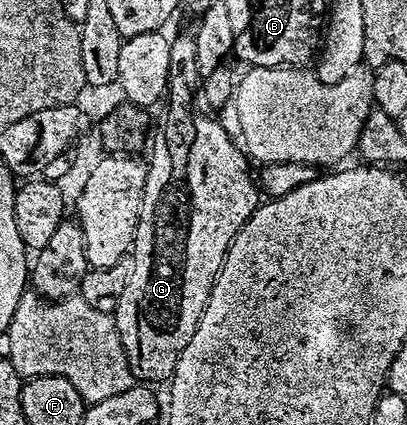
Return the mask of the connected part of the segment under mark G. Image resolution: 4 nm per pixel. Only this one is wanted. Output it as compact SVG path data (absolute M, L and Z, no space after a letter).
M192 63L172 69L167 89L169 113L153 144L153 157L147 160L141 221L131 249L131 278L123 294L117 297L111 312L129 359L130 370L141 382L172 381L175 366L203 318L213 292L213 283L221 273L233 239L263 203L262 189L255 179L255 172L249 169L251 160L242 145L238 141L237 145L229 137L228 130L219 121L193 113L197 83L197 69Z

